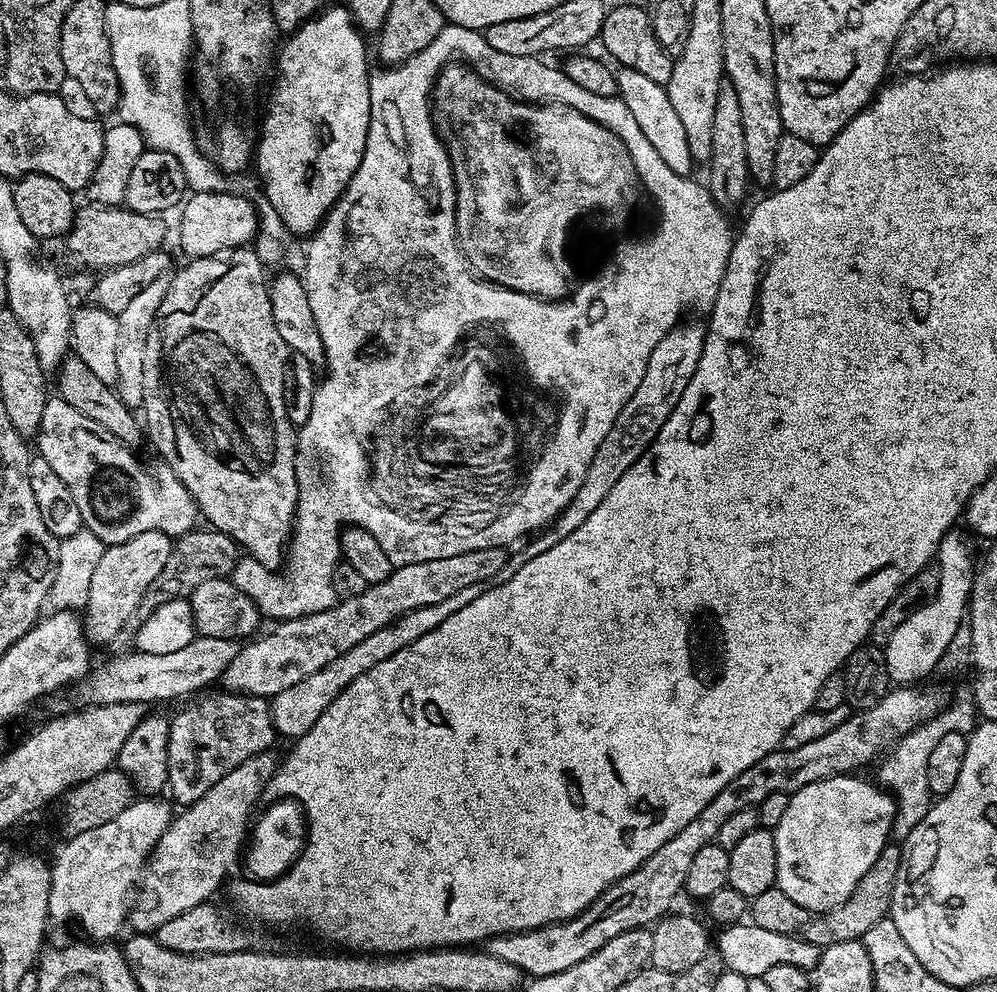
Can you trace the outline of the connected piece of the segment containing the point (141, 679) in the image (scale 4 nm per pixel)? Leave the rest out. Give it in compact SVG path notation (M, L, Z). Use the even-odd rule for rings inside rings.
M197 635L196 639L190 642L190 646L182 646L182 650L174 650L170 654L146 654L135 650L116 654L120 656L106 661L101 668L93 667L88 675L75 685L77 705L151 706L155 700L180 700L183 696L191 697L193 694L203 693L207 684L212 684L215 680L217 683L223 677L226 666L234 662L234 654L238 654L241 646L239 640Z

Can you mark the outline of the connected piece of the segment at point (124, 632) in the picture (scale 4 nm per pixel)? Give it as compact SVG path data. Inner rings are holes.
M200 526L185 536L175 537L170 558L166 558L166 566L162 566L162 570L158 570L158 578L154 578L154 582L146 586L146 594L142 594L142 602L138 602L134 614L130 614L126 626L117 634L115 647L120 647L117 648L120 650L127 649L133 643L140 623L150 618L150 614L154 614L158 606L191 597L192 592L198 590L202 582L210 582L210 578L231 577L236 569L237 559L238 546L226 534L215 531L211 527Z

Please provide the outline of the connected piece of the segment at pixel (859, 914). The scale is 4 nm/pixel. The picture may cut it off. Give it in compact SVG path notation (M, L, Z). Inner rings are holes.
M890 842L878 854L878 862L870 866L862 874L862 882L854 886L854 894L846 898L838 906L834 906L828 912L813 915L802 929L802 935L806 942L814 942L823 950L826 946L834 946L834 942L854 942L863 940L866 930L870 930L877 922L882 922L889 915L892 907L892 895L894 894L894 882L898 878L898 866L900 865L901 845Z

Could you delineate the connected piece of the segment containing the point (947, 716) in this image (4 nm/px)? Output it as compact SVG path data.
M971 699L956 700L953 704L951 701L939 714L931 716L926 723L919 724L912 732L907 732L901 740L897 740L891 751L887 753L888 761L881 766L878 780L887 791L891 792L892 799L896 802L896 817L890 826L890 832L897 841L905 840L910 830L914 830L914 826L918 826L918 822L922 822L922 818L926 818L926 814L932 808L934 797L926 782L926 758L930 758L930 750L938 746L942 734L955 732L967 734L976 727L977 723L978 713Z

